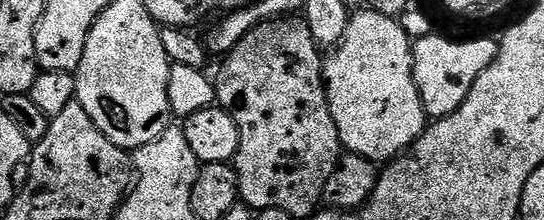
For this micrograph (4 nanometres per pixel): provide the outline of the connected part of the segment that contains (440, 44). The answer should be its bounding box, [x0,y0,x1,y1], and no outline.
[412,35,497,118]

